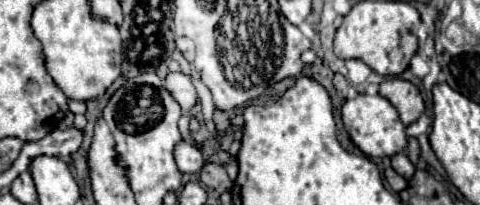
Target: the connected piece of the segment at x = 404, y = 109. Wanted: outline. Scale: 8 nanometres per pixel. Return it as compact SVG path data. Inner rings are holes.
M391 77L379 85L379 93L391 101L391 105L399 111L399 117L405 125L411 125L425 111L419 89L405 79Z

